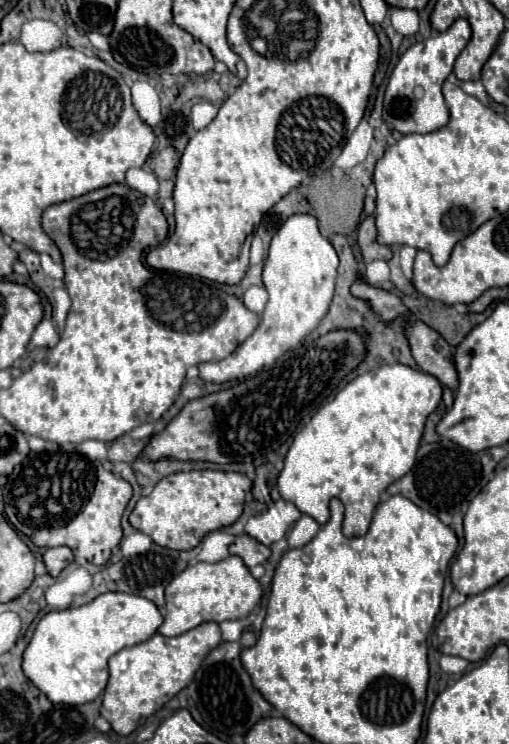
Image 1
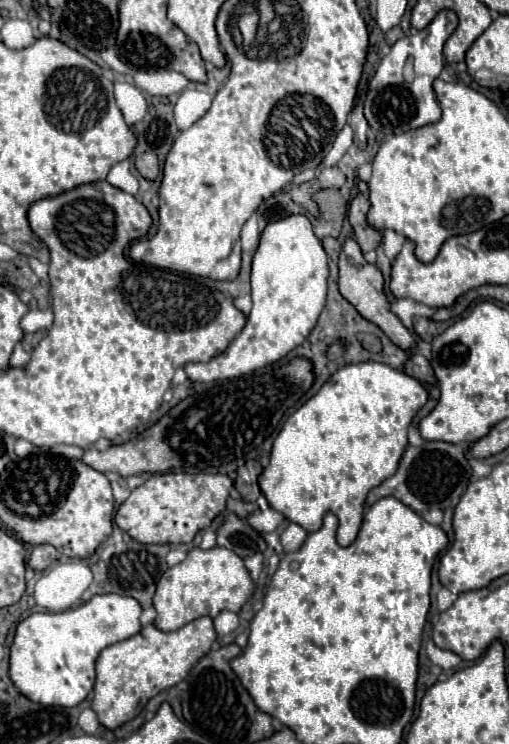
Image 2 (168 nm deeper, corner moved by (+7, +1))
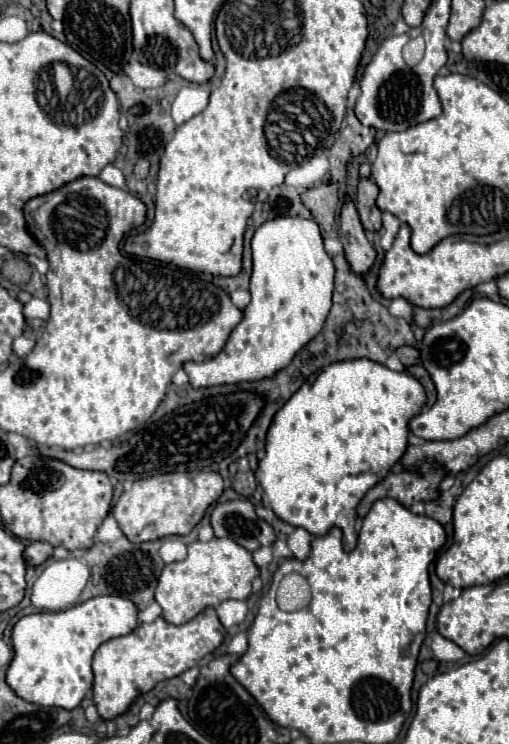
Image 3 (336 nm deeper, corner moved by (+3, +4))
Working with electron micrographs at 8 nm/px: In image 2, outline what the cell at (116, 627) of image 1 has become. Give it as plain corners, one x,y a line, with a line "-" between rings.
95,595
91,601
75,609
67,609
61,613
47,611
47,613
29,615
17,625
15,639
11,645
9,677
13,685
21,691
21,695
41,705
57,705
57,707
79,705
87,697
87,693
93,689
97,655
105,647
137,635
141,631
139,615
141,615
141,605
133,597
123,597
123,595

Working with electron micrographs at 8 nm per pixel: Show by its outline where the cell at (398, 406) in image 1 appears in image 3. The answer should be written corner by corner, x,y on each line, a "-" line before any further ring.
359,358
353,362
335,362
329,364
325,370
321,370
317,376
309,378
291,398
289,402
277,412
273,426
267,432
267,454
265,458
259,462
259,468
255,472
263,492
269,498
269,504
273,508
273,512
287,524
291,526
301,526
305,530
309,530
313,536
323,536
329,528
339,526
343,530
343,548
349,552
353,550
353,546
357,544
357,532
355,532
355,520
357,520
357,504
361,502
361,498
365,496
365,492
369,488
373,488
377,482
381,482
381,478
385,478
385,474
389,474
389,470
401,460
401,456
407,450
407,436
409,436
409,420
419,414
421,406
425,404
425,388
421,386
421,382
417,378
413,378
409,372
393,372
387,366
379,364
379,362
369,362
367,358

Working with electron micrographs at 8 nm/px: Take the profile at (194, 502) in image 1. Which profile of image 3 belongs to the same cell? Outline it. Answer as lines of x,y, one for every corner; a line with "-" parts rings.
217,472
199,474
157,474
147,480
137,480
123,492
113,508
119,528
131,542
149,542
165,536
187,536
193,526
205,516
207,508
223,494
225,484

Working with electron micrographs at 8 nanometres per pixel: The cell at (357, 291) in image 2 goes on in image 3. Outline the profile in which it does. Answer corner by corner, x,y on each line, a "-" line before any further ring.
353,202
343,204
341,220
339,220
339,240
345,248
345,258
351,266
351,272
355,272
359,276
367,274
377,258
377,252
365,236
365,230
359,222

